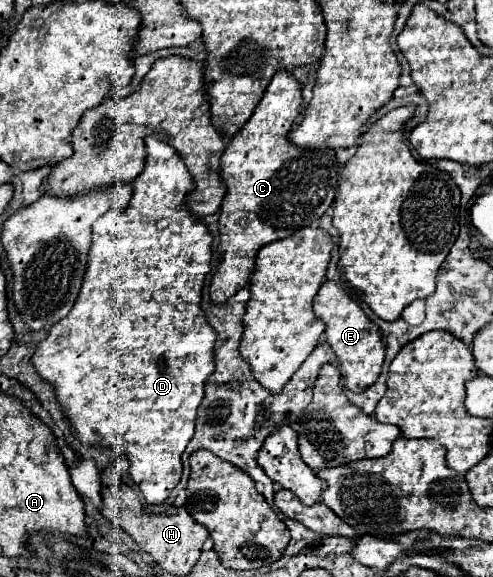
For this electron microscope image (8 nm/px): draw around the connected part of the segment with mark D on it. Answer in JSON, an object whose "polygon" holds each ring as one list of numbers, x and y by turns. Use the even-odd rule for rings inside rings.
{"polygon":[[154,136,146,138,144,170,138,174,138,178,132,182,132,186,134,186,134,192,132,192,130,204,124,210,112,210,108,216,102,216,94,224,92,246,90,246,90,254,88,254,88,268,86,268,86,274,84,274,84,282,82,282,80,294,78,294,72,310,68,312,68,316,62,318,60,322,56,322,50,328,48,338,38,344,36,354,32,356,32,364,34,364,36,372,40,374,40,378,54,386,56,398,58,398,58,402,62,406,64,418,68,420,72,434,84,446,104,446,124,452,128,462,130,462,130,476,140,486,146,502,148,504,162,504,168,498,168,494,172,492,172,488,180,482,180,476,182,476,182,452,186,450,186,446,188,446,188,442,190,442,190,438,194,434,194,418,196,418,198,404,204,398,204,382,208,380,210,372,214,370,214,340,216,340,216,332,206,322,204,312,200,310,204,278,210,272,212,236,208,234,206,226,200,220,190,216,190,212,186,208,186,200,184,198,190,192,190,174,188,174,184,162,182,162,182,158,178,156,178,152,174,148,170,148,166,142,162,142,162,140,158,140]]}

